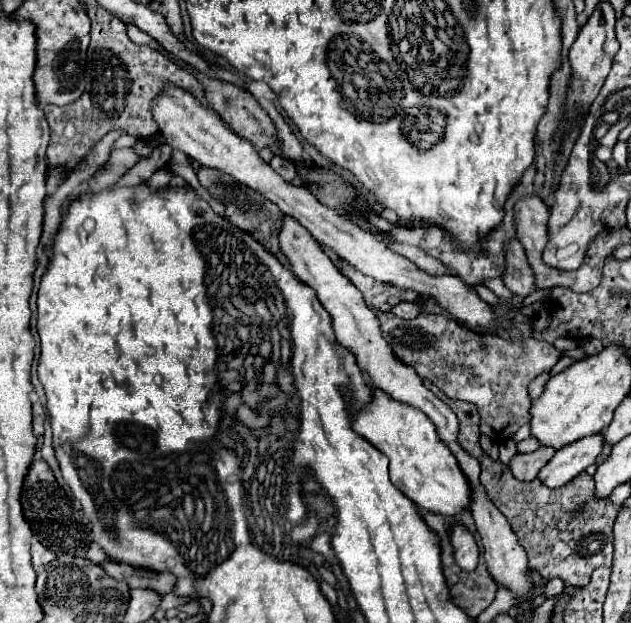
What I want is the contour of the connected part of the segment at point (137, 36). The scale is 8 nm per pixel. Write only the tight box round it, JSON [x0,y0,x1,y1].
[128,25,162,49]

